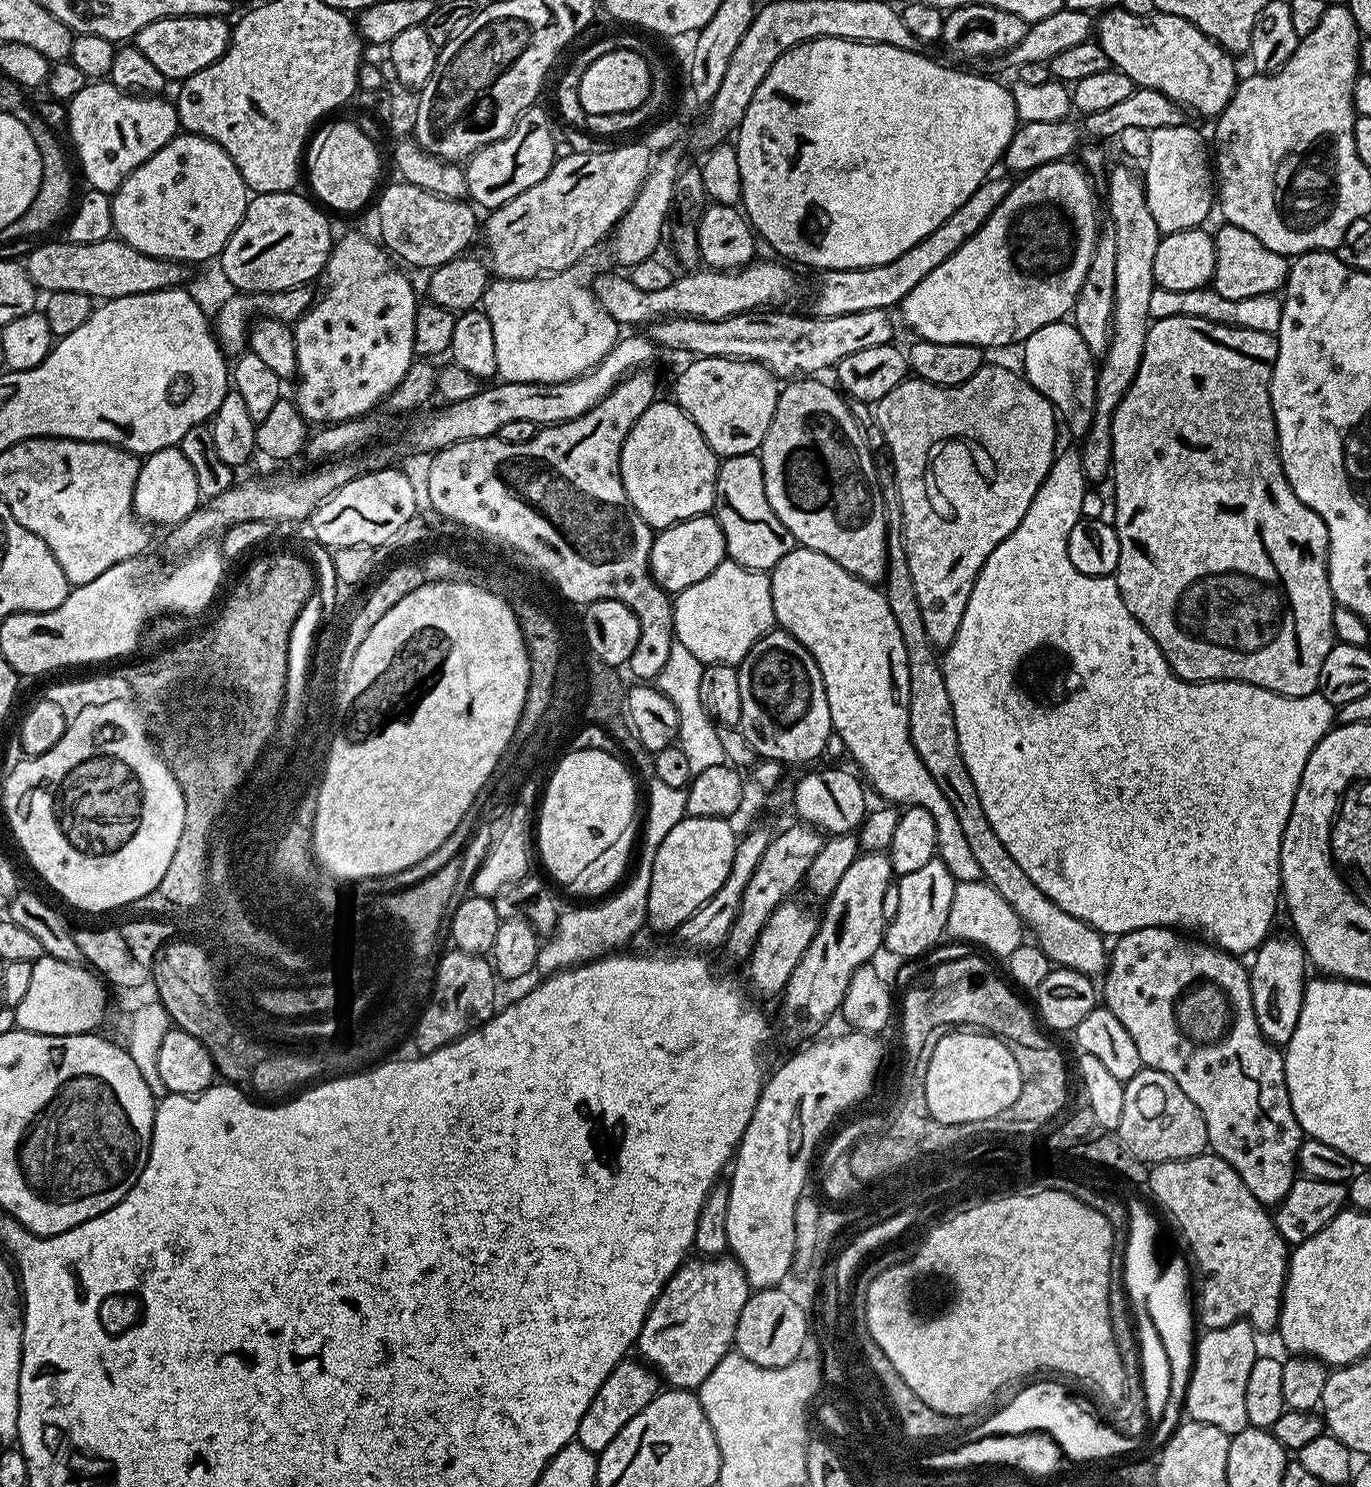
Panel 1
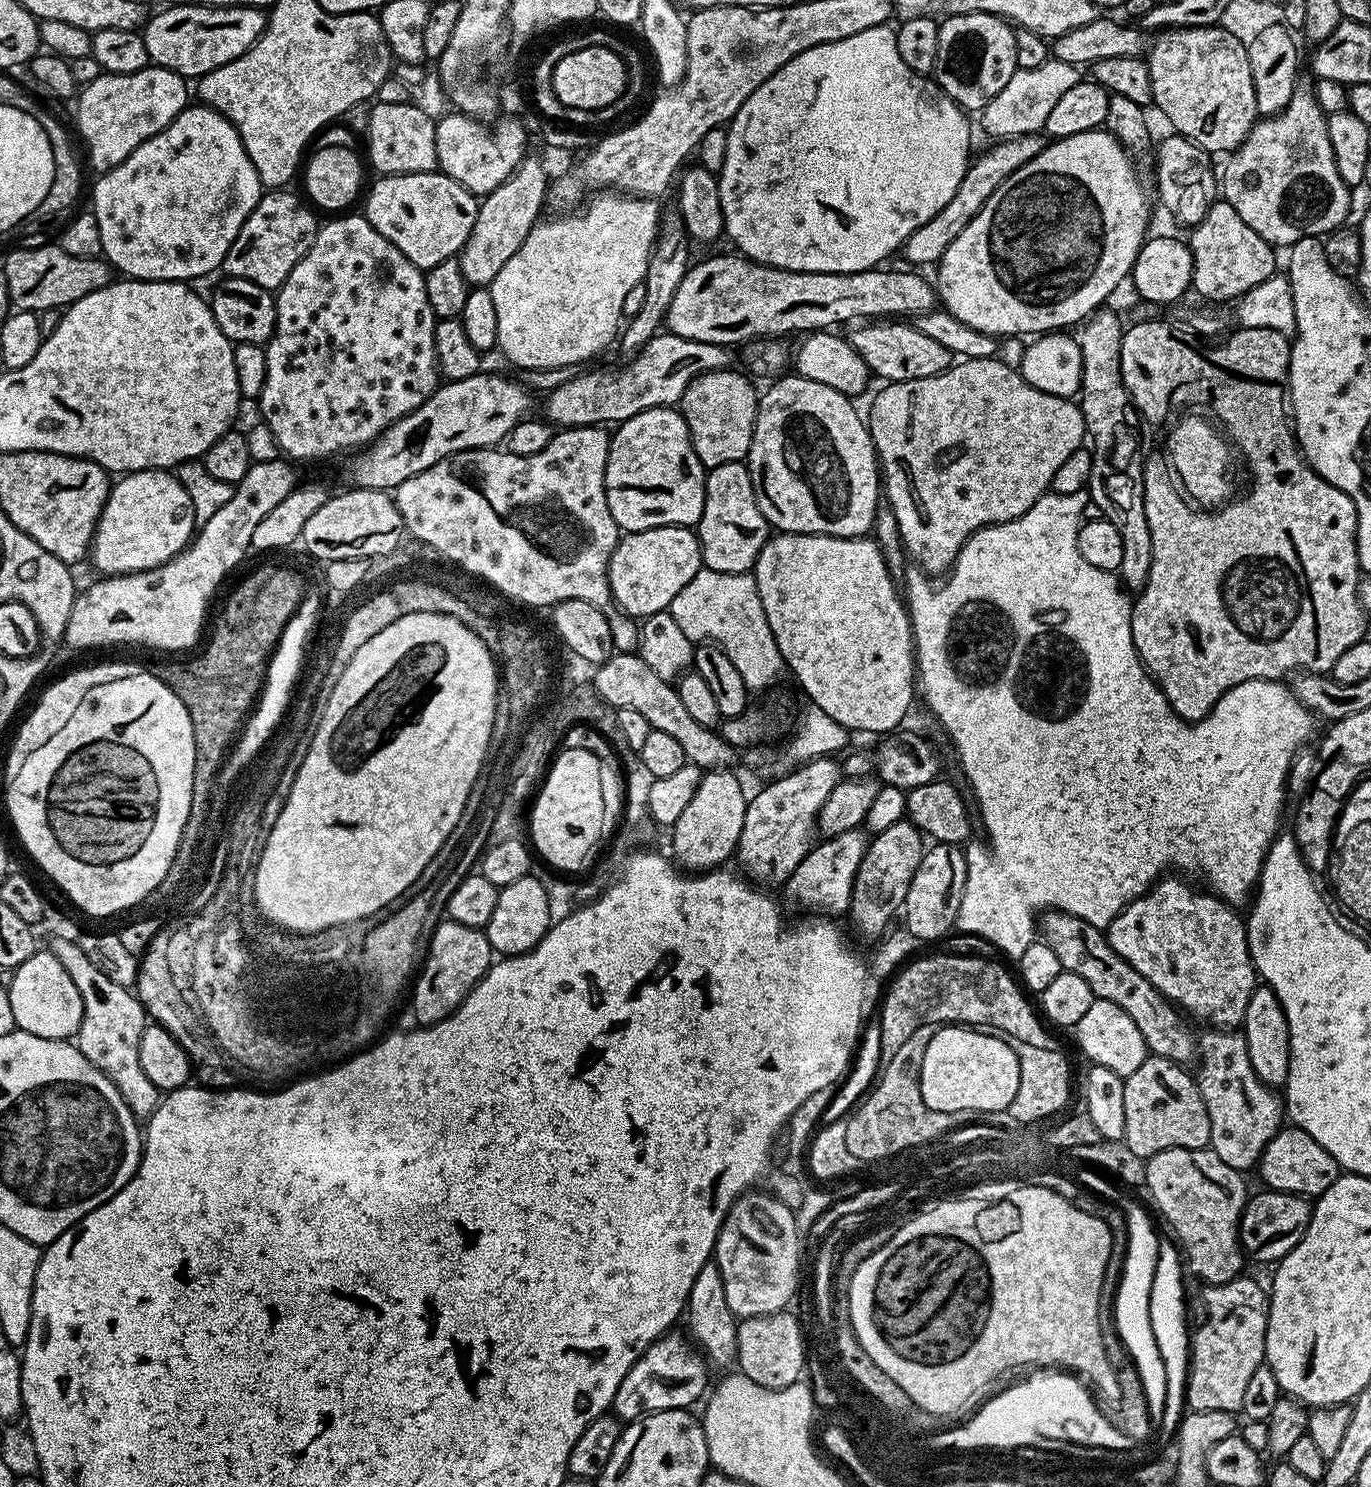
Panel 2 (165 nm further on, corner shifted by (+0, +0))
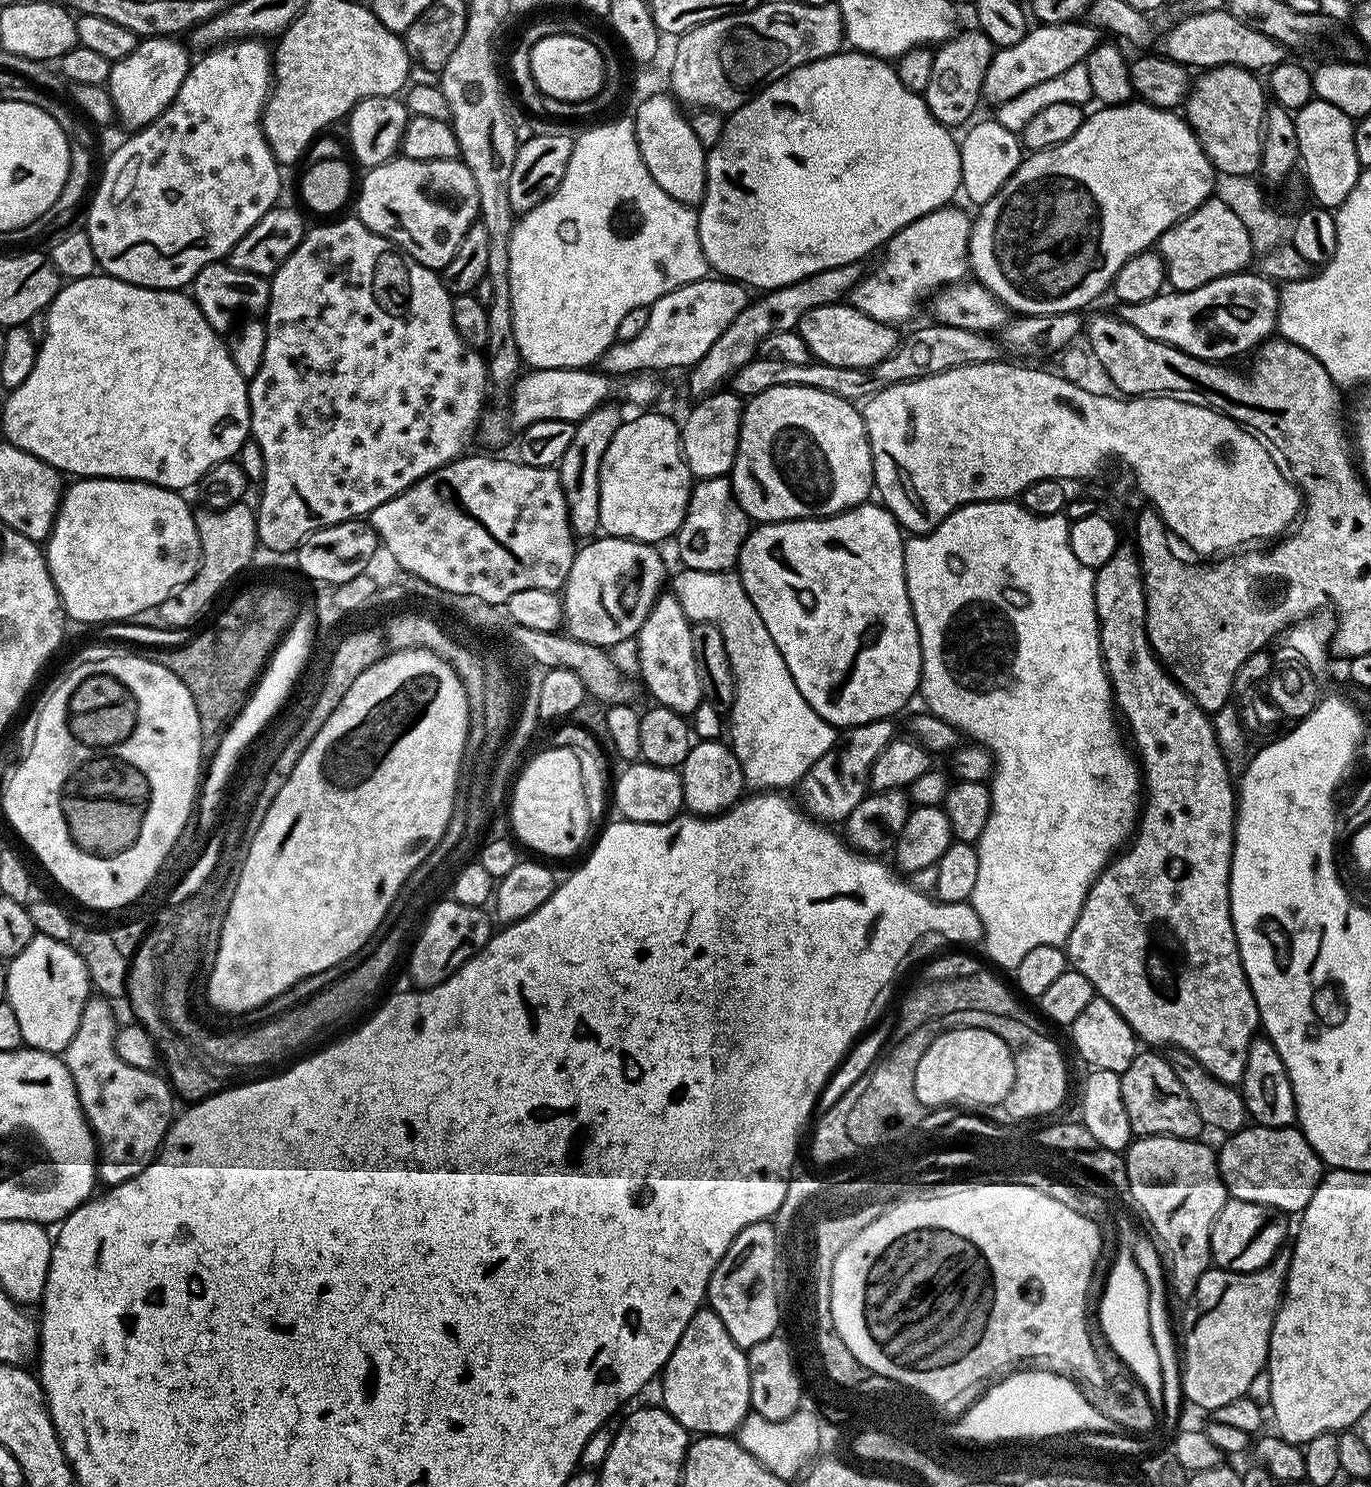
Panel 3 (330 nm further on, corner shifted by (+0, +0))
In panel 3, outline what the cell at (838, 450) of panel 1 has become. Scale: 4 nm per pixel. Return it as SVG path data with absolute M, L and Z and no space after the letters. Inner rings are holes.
M774 386L770 390L762 390L762 394L751 397L745 403L744 417L740 423L738 450L734 458L734 466L730 473L732 492L749 518L756 522L775 522L778 520L813 520L815 516L833 516L845 512L847 508L856 508L873 495L872 447L866 434L866 426L861 409L853 401L844 400L838 394L830 394L826 390L818 390L810 386Z

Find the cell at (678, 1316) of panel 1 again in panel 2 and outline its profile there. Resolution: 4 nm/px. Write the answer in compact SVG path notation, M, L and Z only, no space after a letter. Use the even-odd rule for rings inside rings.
M665 1334L659 1340L655 1340L640 1355L638 1362L630 1366L626 1378L622 1378L622 1386L618 1386L618 1394L614 1394L610 1409L611 1415L617 1420L631 1422L647 1416L649 1412L674 1410L675 1408L691 1409L692 1403L700 1395L701 1397L705 1395L709 1387L709 1365L705 1357L687 1339L684 1341L682 1337L672 1335Z

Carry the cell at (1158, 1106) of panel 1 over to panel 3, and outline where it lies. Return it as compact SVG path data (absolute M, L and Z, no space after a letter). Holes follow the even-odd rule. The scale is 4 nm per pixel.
M1137 1051L1134 1062L1130 1062L1125 1072L1120 1073L1122 1102L1126 1102L1126 1118L1130 1118L1132 1135L1136 1138L1173 1136L1195 1140L1205 1131L1202 1118L1198 1118L1198 1110L1194 1110L1194 1102L1190 1102L1190 1094L1186 1094L1182 1082L1178 1082L1178 1074L1174 1074L1172 1064L1156 1052L1159 1051Z

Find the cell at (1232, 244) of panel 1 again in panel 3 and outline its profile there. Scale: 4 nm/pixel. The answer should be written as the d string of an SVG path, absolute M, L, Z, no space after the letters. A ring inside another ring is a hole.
M1210 198L1186 219L1161 234L1158 241L1160 257L1164 259L1167 283L1177 292L1189 292L1214 278L1243 272L1254 260L1250 234L1242 221L1217 198Z

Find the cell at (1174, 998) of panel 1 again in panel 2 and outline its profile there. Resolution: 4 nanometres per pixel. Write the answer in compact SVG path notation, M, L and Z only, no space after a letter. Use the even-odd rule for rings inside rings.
M1208 1030L1198 1040L1200 1093L1210 1114L1210 1145L1213 1152L1235 1172L1255 1169L1267 1144L1279 1132L1286 1120L1286 1108L1273 1089L1263 1084L1250 1066L1246 1038L1236 1030Z

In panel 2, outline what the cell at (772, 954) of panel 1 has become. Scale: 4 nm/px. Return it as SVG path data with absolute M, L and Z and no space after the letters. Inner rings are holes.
M860 828L821 839L809 850L806 858L798 862L798 866L782 886L785 898L794 907L805 908L803 911L808 914L819 914L825 918L840 918L843 912L845 915L852 907L852 891L858 866L866 854L869 843L869 833Z

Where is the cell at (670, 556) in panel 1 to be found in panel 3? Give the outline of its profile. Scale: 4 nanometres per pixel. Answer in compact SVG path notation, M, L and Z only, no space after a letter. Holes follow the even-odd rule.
M606 535L596 539L577 547L562 589L562 624L567 635L578 642L611 650L618 642L635 637L642 622L646 622L646 614L650 614L654 602L665 591L664 560L655 544Z

